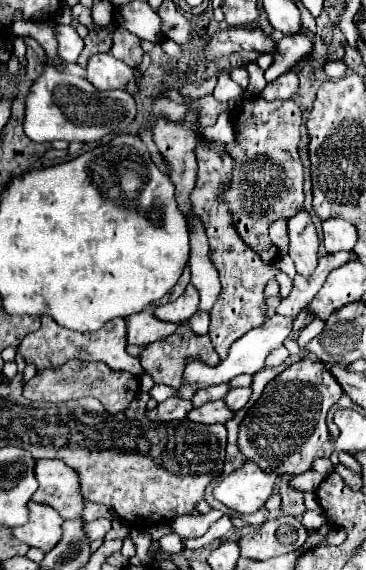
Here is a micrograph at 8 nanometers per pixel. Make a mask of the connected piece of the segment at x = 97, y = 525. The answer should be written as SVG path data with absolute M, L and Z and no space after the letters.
M98 518L98 520L92 520L92 522L86 522L84 524L84 532L88 532L88 540L94 540L92 534L106 534L110 530L110 520L108 518Z

